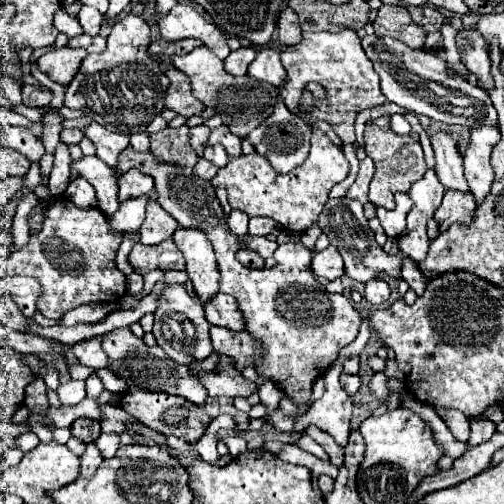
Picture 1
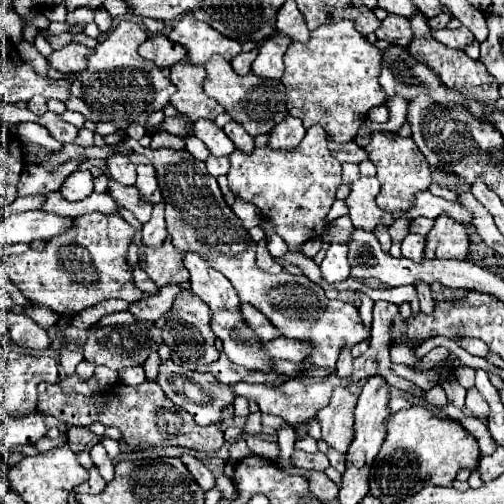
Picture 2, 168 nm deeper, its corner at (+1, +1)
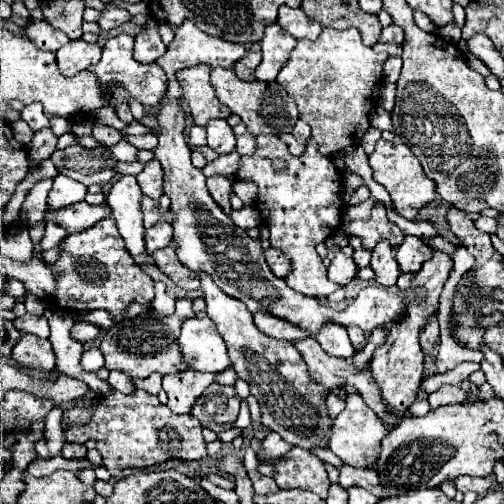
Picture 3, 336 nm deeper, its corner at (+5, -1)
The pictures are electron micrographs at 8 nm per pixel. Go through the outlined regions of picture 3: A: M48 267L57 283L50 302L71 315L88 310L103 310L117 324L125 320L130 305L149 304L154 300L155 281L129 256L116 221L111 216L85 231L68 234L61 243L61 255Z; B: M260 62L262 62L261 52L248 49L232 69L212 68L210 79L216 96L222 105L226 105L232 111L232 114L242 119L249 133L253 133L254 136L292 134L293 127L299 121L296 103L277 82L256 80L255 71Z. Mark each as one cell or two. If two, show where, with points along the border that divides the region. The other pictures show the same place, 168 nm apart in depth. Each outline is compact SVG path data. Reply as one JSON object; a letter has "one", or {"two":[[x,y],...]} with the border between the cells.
{"A":"one","B":{"two":[[233,69],[238,77],[244,80],[255,80]]}}

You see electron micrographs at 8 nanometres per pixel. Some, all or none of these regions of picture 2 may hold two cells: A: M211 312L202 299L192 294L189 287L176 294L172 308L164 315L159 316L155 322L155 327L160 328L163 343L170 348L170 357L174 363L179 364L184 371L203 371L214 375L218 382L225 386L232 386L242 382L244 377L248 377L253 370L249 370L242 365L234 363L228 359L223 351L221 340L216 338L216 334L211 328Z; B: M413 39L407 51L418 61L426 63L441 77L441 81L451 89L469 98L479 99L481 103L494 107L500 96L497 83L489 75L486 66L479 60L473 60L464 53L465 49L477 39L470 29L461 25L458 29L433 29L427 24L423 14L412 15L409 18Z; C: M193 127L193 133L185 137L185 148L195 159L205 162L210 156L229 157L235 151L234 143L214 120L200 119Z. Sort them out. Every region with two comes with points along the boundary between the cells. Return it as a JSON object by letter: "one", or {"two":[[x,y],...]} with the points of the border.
{"A":{"two":[[217,338],[214,341],[214,345],[218,352],[218,357],[201,370]]},"B":{"two":[[429,27],[429,32],[446,46],[463,51]]},"C":{"two":[[192,134],[203,143],[211,155]]}}

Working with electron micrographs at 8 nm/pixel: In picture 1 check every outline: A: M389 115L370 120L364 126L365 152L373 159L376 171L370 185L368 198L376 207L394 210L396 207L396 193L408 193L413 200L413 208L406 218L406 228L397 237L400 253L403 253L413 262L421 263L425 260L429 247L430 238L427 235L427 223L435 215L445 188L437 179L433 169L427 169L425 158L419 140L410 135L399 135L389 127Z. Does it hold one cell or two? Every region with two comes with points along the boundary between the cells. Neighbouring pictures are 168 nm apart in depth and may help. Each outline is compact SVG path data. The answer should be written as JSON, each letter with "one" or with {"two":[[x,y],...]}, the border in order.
{"A":{"two":[[428,170],[408,189],[408,192]]}}

